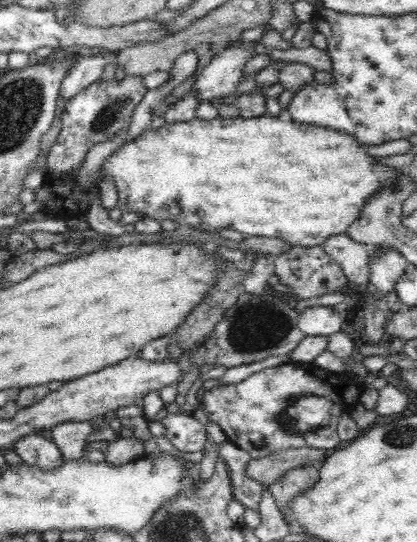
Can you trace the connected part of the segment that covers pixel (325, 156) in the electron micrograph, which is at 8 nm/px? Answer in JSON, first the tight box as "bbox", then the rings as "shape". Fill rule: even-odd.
{"bbox":[35,114,400,247],"shape":[[[267,114],[256,118],[222,118],[218,116],[210,121],[194,118],[190,122],[165,123],[161,128],[154,129],[150,127],[144,130],[142,134],[126,141],[104,160],[101,167],[101,175],[88,186],[76,183],[76,174],[78,174],[79,168],[68,173],[54,173],[47,170],[43,184],[37,189],[35,200],[40,202],[42,206],[39,210],[50,212],[50,214],[54,214],[58,218],[68,220],[68,218],[74,218],[74,216],[86,216],[86,212],[88,212],[90,204],[94,202],[96,194],[100,193],[100,182],[106,180],[104,176],[108,174],[110,180],[114,180],[114,186],[116,186],[116,190],[119,193],[118,206],[122,213],[135,212],[140,217],[148,216],[148,218],[154,218],[159,223],[164,222],[164,220],[174,220],[174,222],[181,223],[187,227],[209,232],[219,231],[222,228],[233,228],[245,236],[278,237],[289,242],[292,246],[312,247],[321,245],[327,238],[330,238],[330,235],[346,233],[352,221],[359,217],[360,210],[364,208],[366,199],[376,191],[383,189],[386,185],[395,183],[400,171],[387,165],[378,165],[378,163],[374,163],[374,159],[376,158],[364,153],[362,144],[356,142],[353,136],[345,132],[320,126],[304,125],[300,122],[292,121],[288,117],[278,118]]]}

